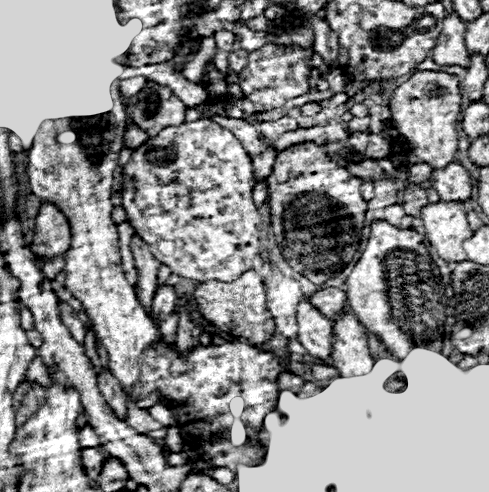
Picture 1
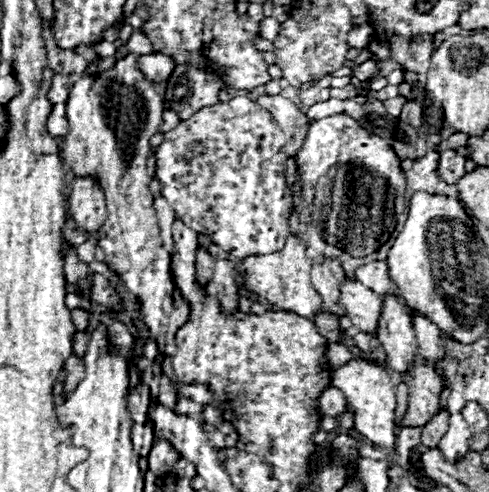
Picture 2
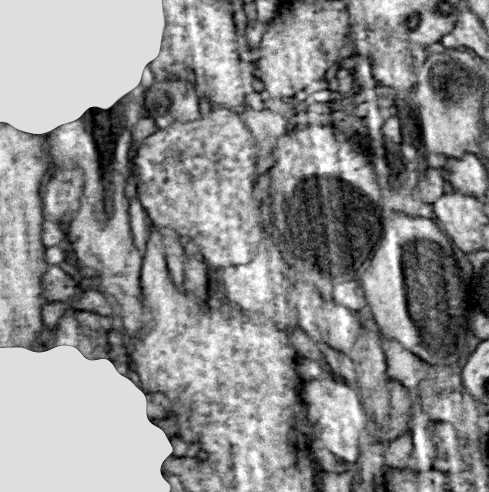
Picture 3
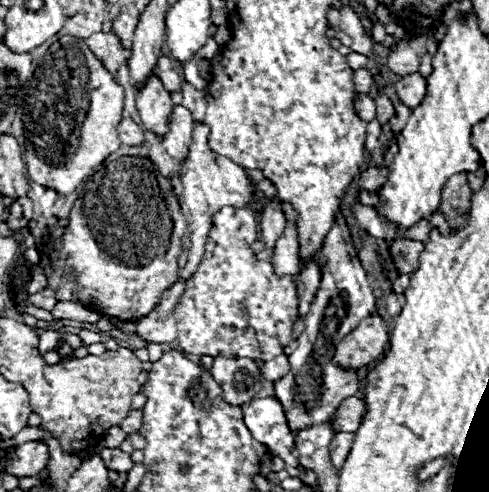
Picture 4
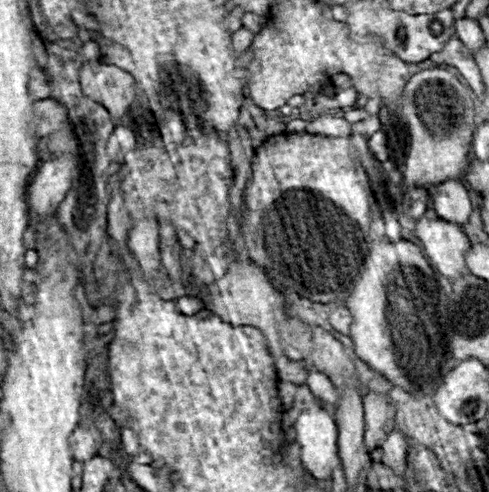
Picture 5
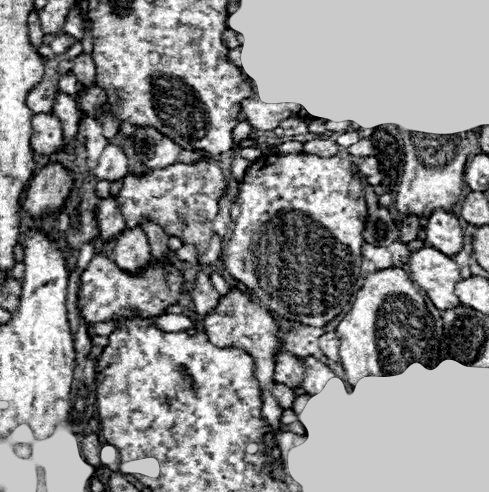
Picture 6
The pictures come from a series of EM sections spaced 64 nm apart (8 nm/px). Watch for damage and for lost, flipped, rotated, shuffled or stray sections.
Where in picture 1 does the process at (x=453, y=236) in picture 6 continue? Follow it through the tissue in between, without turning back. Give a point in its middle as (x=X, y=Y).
(x=453, y=184)

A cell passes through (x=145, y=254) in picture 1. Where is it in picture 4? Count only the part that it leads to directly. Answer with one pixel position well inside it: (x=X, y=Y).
(x=280, y=99)

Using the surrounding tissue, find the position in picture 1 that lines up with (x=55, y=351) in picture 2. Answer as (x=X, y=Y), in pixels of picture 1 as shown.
(x=13, y=368)

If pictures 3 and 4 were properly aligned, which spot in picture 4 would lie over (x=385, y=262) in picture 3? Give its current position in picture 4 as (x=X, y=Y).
(x=92, y=159)

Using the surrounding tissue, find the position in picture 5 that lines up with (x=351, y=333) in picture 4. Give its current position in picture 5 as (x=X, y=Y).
(x=61, y=196)

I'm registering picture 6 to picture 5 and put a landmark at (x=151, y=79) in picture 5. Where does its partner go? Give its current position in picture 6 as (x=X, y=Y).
(x=145, y=97)

